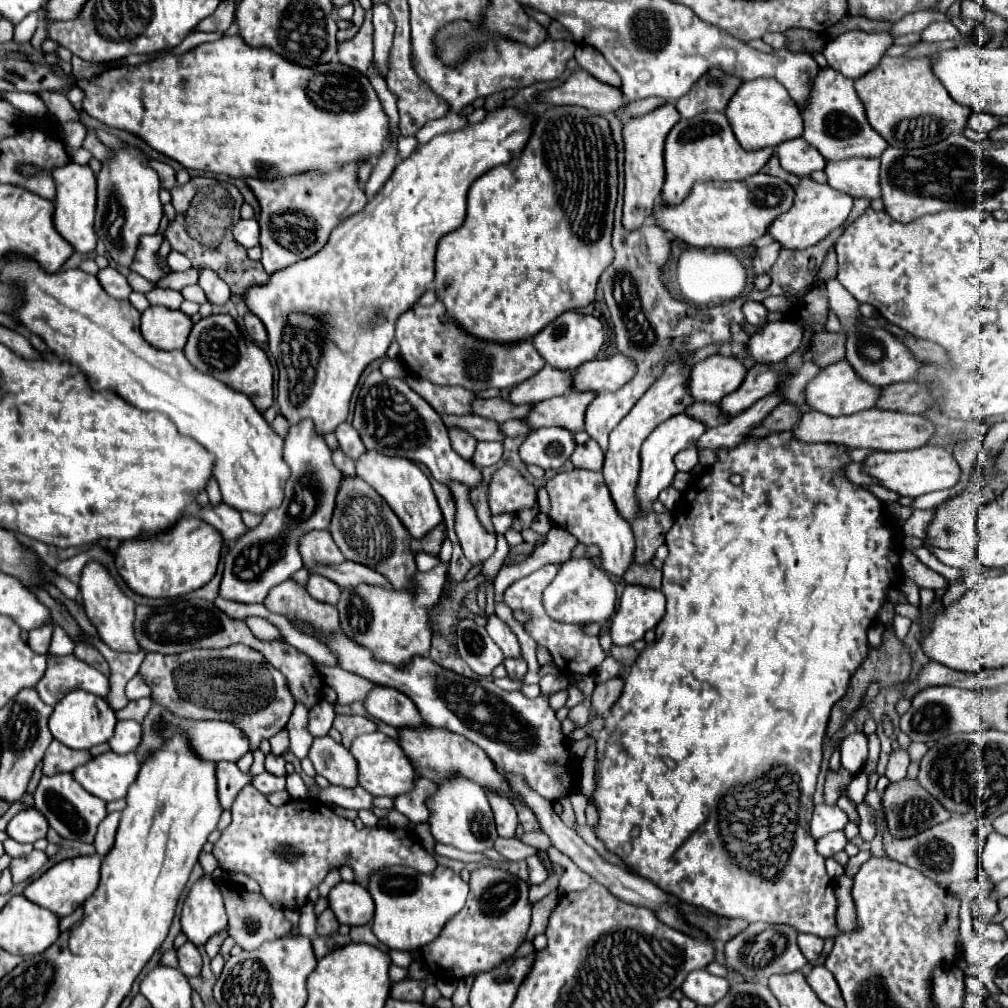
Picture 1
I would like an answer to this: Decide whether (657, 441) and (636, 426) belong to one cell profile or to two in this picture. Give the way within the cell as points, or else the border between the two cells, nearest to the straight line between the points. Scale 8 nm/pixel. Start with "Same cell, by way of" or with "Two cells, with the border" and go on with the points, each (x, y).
Two cells, with the border (640, 512), (639, 502), (636, 498), (636, 486), (641, 468), (640, 450), (642, 444), (661, 423), (679, 415), (679, 413), (685, 412)

